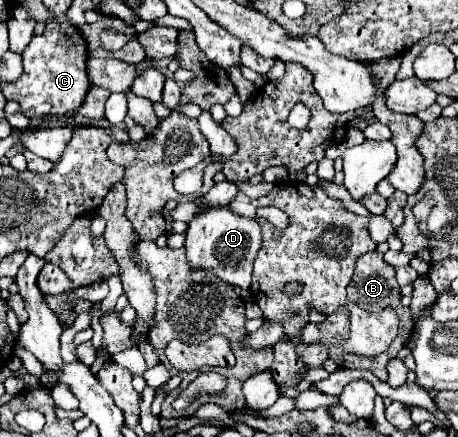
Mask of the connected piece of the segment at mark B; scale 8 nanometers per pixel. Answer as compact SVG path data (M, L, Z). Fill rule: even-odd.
M368 251L368 253L364 253L364 255L358 259L354 277L352 277L350 285L348 285L348 299L354 301L360 309L364 309L364 311L368 311L368 313L378 313L378 311L382 311L382 309L390 307L390 309L394 309L394 311L398 313L398 317L400 317L400 329L398 329L396 341L388 347L388 351L384 351L384 355L372 359L372 361L374 361L372 373L374 373L380 381L388 381L386 363L388 363L390 359L394 359L402 347L406 347L406 341L410 339L412 329L414 329L414 319L412 319L412 309L410 309L410 307L404 307L404 305L400 303L400 285L398 285L396 277L394 277L394 267L384 261L382 253L378 253L378 251Z

